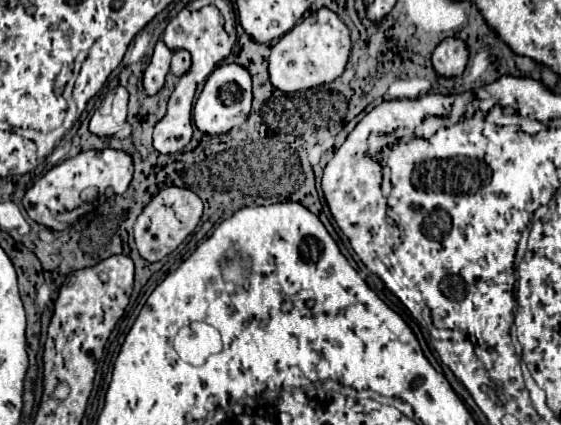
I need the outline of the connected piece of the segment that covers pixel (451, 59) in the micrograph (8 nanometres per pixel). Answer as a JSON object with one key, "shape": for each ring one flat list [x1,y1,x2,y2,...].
{"shape":[[447,38,443,40,433,56,431,56,431,62,433,62,433,70,443,76,443,78,455,78,455,76,461,76,463,70,465,70,465,64,467,64,467,48,463,44,463,40,455,40,455,38]]}

